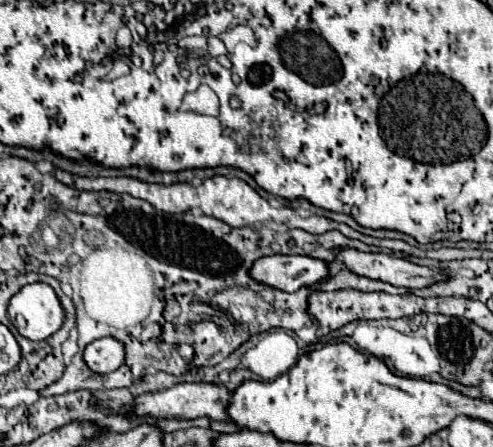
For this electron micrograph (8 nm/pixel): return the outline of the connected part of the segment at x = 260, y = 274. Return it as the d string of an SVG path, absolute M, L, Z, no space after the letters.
M263 256L253 262L249 276L253 280L267 284L271 288L283 292L295 292L301 286L311 286L323 278L327 278L329 268L325 262L309 258L309 256Z

